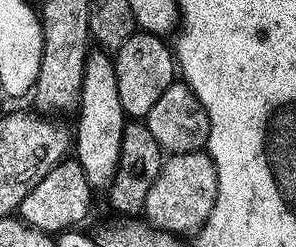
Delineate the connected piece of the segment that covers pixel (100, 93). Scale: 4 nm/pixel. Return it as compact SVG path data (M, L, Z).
M90 51L87 55L87 61L84 63L84 79L83 79L83 87L82 94L79 97L78 105L76 108L76 115L78 115L78 129L76 125L76 132L72 137L72 149L76 154L76 160L78 161L80 167L83 168L84 175L87 176L88 183L94 191L100 191L100 189L105 190L112 183L112 179L116 175L116 171L118 170L118 160L120 159L120 143L122 142L122 136L124 135L124 127L127 123L126 112L124 111L124 107L120 103L120 91L116 91L116 67L114 66L113 56L109 52L106 51Z

